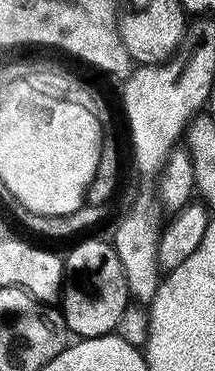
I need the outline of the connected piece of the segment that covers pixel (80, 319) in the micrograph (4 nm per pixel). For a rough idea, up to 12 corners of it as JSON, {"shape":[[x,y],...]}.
{"shape":[[108,240],[63,257],[59,308],[74,338],[107,337],[131,305]]}

